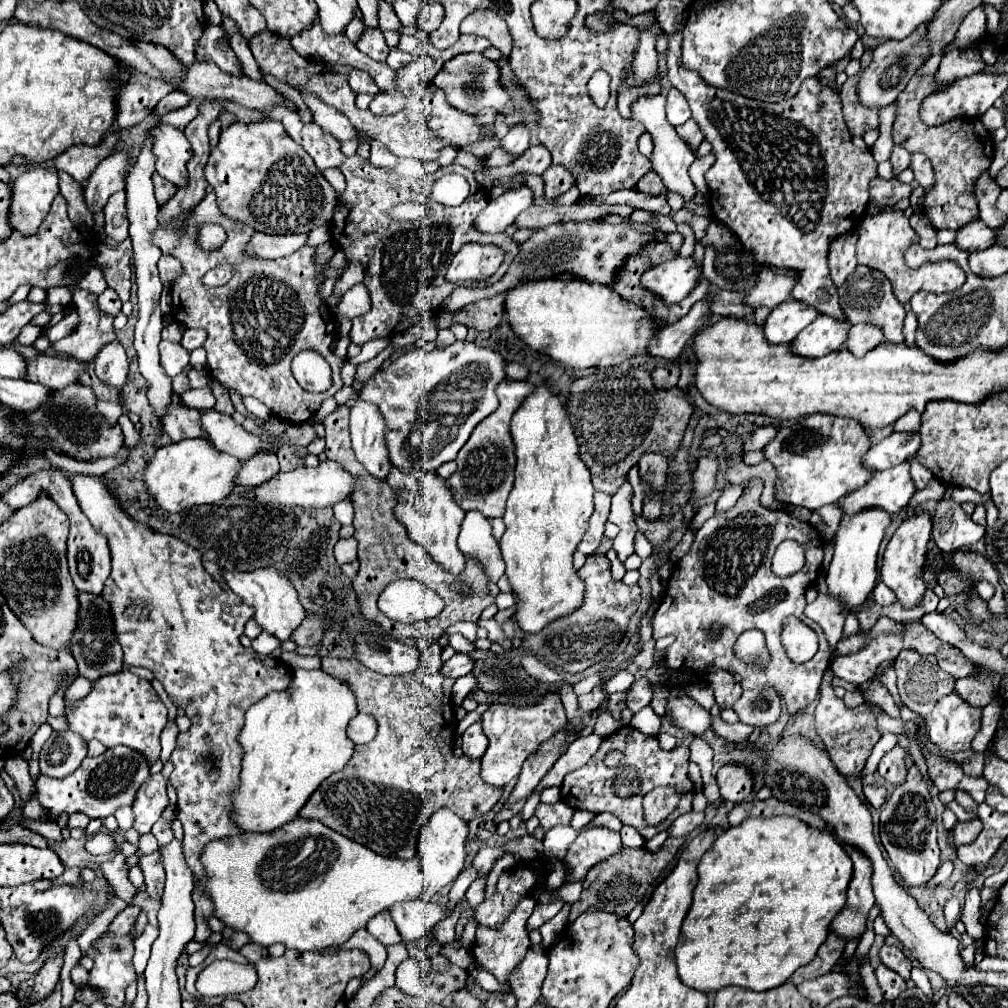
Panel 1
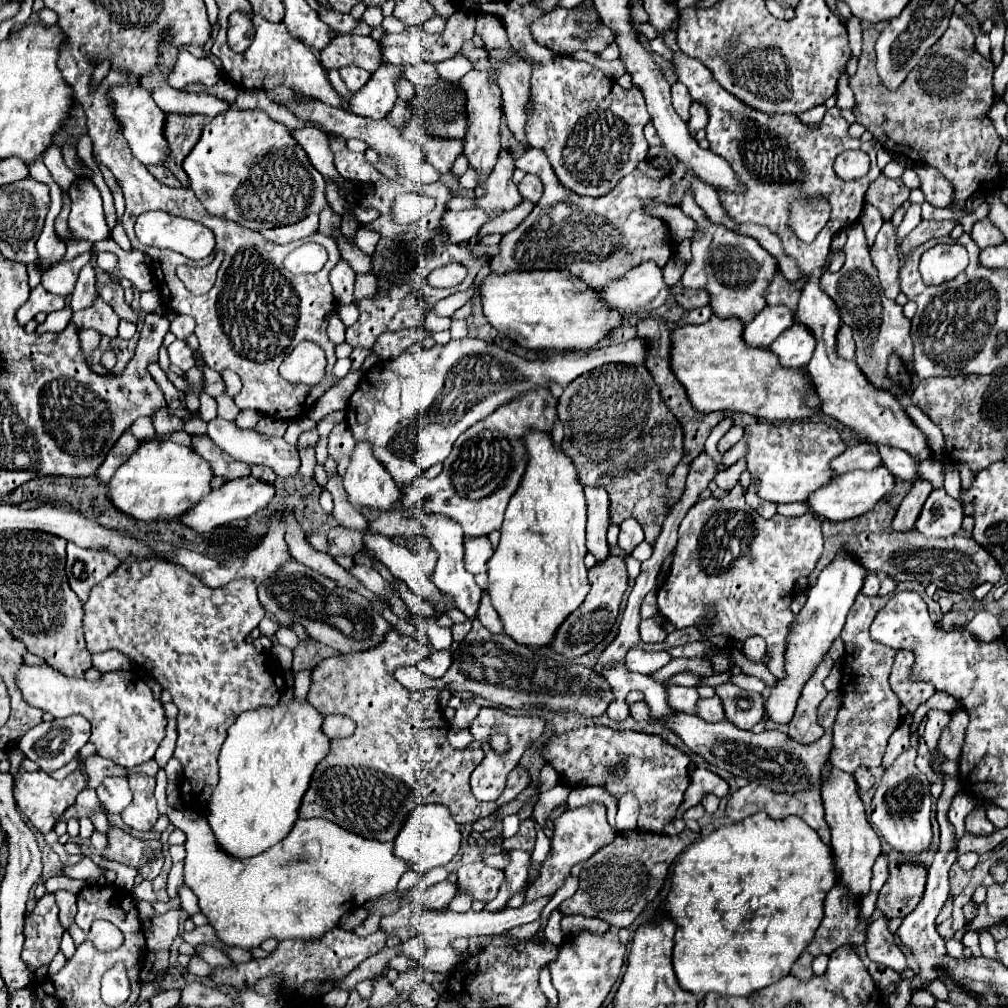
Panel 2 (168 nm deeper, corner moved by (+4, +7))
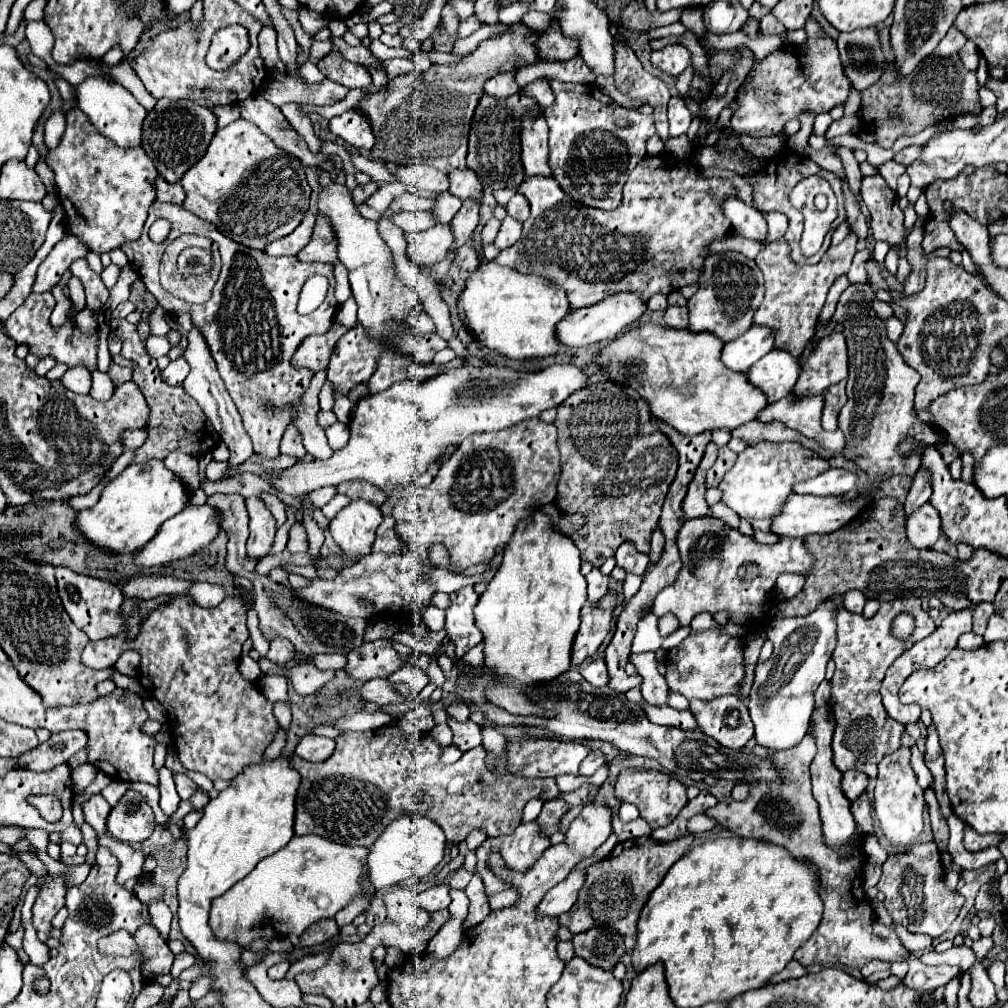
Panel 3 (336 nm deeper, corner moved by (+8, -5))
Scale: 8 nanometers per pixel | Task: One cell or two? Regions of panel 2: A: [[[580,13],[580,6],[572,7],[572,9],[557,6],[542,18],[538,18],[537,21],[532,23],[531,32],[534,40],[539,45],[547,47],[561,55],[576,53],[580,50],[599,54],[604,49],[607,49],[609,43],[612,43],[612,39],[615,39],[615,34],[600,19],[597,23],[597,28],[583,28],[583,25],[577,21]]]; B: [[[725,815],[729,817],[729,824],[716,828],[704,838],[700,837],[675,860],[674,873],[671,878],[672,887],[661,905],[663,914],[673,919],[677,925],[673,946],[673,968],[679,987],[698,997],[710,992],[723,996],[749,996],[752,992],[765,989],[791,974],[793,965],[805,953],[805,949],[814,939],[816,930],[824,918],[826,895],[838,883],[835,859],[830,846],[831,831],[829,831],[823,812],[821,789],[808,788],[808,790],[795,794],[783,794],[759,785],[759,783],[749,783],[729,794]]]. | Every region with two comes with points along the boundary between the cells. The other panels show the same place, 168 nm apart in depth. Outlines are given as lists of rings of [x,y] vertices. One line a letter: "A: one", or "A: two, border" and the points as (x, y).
A: one
B: two, border (730, 822), (740, 820), (758, 811), (764, 811), (773, 818), (797, 815), (829, 845)

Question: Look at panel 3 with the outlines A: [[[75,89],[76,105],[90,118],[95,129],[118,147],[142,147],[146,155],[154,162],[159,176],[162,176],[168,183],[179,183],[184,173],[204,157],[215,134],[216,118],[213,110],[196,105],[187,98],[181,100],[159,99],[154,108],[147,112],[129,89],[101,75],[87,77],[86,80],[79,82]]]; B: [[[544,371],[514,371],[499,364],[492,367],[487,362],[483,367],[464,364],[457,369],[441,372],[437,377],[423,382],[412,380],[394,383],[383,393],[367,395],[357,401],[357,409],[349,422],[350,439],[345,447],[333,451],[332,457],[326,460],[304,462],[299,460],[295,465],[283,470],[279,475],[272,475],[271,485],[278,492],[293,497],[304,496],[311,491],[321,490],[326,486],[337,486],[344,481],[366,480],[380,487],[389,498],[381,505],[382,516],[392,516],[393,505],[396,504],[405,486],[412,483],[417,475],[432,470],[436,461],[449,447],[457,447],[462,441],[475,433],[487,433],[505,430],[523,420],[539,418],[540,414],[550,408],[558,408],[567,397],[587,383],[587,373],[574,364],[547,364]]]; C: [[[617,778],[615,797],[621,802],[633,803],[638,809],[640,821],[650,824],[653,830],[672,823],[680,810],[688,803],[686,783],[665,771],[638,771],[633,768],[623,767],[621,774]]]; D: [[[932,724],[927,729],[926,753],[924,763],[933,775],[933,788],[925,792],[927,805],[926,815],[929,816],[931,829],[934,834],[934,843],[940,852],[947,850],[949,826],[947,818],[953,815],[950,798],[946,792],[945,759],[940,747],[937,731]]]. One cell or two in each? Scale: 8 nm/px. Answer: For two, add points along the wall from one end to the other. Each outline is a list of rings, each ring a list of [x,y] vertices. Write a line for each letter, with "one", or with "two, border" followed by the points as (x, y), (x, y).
A: two, border (147, 112), (141, 124), (139, 146)
B: one
C: one
D: two, border (933, 788), (939, 811), (946, 818)

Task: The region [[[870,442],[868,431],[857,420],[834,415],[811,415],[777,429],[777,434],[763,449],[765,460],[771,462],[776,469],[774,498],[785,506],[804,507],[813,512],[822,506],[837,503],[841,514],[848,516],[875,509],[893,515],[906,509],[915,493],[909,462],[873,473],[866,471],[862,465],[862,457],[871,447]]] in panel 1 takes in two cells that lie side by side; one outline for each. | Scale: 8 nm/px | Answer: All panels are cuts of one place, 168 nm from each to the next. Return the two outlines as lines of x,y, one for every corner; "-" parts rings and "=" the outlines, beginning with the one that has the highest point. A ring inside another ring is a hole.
811,415
777,429
774,438
764,446
763,456
776,469
774,498
785,506
804,507
815,512
822,506
835,504
841,496
861,488
871,477
863,468
862,457
871,447
869,433
857,420
834,415
=
908,461
893,468
874,471
861,488
841,496
837,501
842,515
857,515
859,512
879,509
893,515
906,509
915,493

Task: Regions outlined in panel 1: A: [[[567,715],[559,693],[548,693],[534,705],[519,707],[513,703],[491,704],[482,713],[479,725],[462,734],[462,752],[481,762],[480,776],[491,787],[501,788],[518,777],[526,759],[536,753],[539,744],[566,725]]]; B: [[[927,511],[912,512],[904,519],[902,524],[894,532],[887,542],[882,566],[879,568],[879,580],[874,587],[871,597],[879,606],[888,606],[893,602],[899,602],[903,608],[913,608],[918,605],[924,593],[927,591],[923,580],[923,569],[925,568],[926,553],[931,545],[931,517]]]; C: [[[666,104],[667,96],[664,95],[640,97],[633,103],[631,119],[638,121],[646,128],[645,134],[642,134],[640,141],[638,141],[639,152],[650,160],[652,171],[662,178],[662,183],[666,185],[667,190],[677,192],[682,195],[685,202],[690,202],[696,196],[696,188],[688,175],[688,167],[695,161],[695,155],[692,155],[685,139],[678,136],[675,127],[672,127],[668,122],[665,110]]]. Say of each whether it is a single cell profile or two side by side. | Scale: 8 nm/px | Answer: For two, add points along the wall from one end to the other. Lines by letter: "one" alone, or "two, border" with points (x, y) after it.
A: two, border (478, 725), (482, 728), (483, 734), (488, 740), (485, 752), (479, 760)
B: two, border (880, 581), (894, 594), (897, 600)
C: two, border (647, 130), (653, 141), (653, 150), (649, 159)

